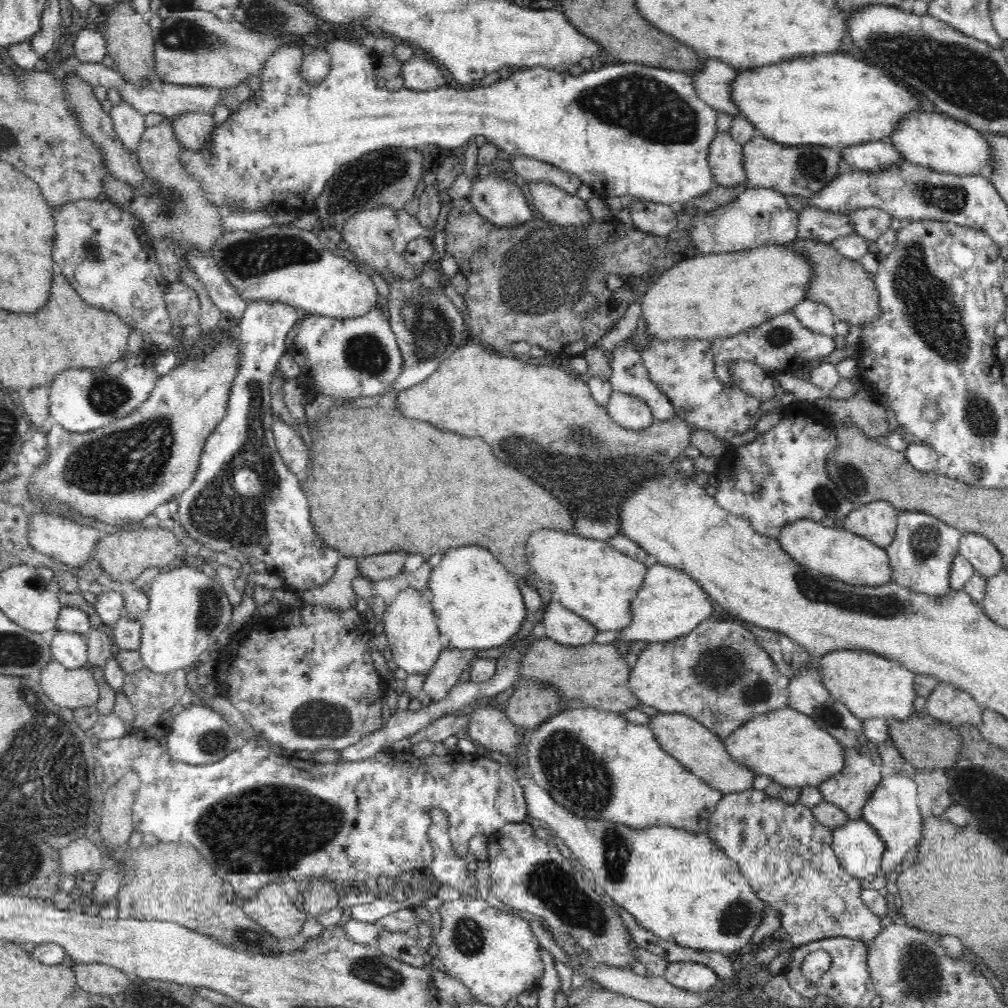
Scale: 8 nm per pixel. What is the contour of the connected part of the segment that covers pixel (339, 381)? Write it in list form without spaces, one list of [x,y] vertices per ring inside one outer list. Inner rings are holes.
[[[378,308],[354,318],[307,314],[291,353],[301,367],[296,379],[308,403],[318,394],[335,400],[340,396],[350,400],[352,396],[380,395],[390,391],[404,372],[404,355],[392,329],[390,315]]]

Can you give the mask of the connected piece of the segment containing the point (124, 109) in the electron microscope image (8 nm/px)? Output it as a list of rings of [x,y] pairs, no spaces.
[[[121,100],[111,108],[110,116],[112,117],[117,137],[121,140],[123,147],[130,154],[137,156],[142,134],[147,127],[144,115]]]

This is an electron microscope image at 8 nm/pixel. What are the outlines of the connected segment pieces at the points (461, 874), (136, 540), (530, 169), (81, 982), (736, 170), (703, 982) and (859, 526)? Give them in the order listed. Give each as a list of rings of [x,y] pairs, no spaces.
[[[432,810],[435,815],[428,829],[429,841],[433,850],[431,872],[442,884],[452,885],[458,889],[460,896],[472,898],[475,889],[474,874],[470,873],[468,863],[456,853],[452,847],[451,838],[448,834],[444,812]]]
[[[140,527],[137,530],[117,530],[105,533],[96,543],[94,556],[112,579],[120,583],[136,580],[147,568],[177,564],[176,548],[180,541],[172,530],[164,527]]]
[[[512,156],[509,160],[511,168],[522,176],[527,184],[543,182],[543,184],[551,184],[556,188],[560,188],[572,196],[578,194],[581,180],[565,170],[560,170],[534,158]]]
[[[74,963],[71,967],[75,971],[78,985],[93,994],[112,995],[117,998],[129,983],[124,972],[109,964]]]
[[[728,132],[716,134],[710,146],[708,162],[715,185],[734,188],[747,184],[743,145],[736,142]]]
[[[672,962],[664,976],[673,986],[691,992],[706,992],[719,981],[718,973],[700,962]]]
[[[876,500],[852,510],[844,518],[843,526],[855,535],[886,549],[894,540],[899,512],[890,502]]]

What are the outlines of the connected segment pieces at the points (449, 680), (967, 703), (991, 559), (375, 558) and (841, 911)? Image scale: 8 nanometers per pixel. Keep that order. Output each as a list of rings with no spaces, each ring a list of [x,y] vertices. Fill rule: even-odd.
[[[447,646],[439,654],[430,672],[425,676],[423,690],[432,701],[442,700],[449,690],[458,684],[462,672],[469,670],[478,660],[477,652],[472,649],[452,649]]]
[[[938,683],[926,697],[926,712],[956,729],[964,724],[980,726],[984,709],[972,694],[952,683]]]
[[[972,531],[962,532],[959,553],[986,579],[996,576],[1003,569],[1001,554],[987,536]]]
[[[386,552],[359,558],[358,565],[364,578],[378,582],[390,579],[404,572],[408,552]]]
[[[758,787],[726,794],[710,818],[706,832],[740,865],[740,871],[748,877],[760,898],[780,912],[782,928],[791,937],[793,948],[834,937],[852,938],[869,945],[883,932],[880,918],[862,900],[863,888],[859,879],[849,875],[841,866],[832,848],[832,830],[818,822],[812,809],[804,803],[787,803],[772,798]]]

